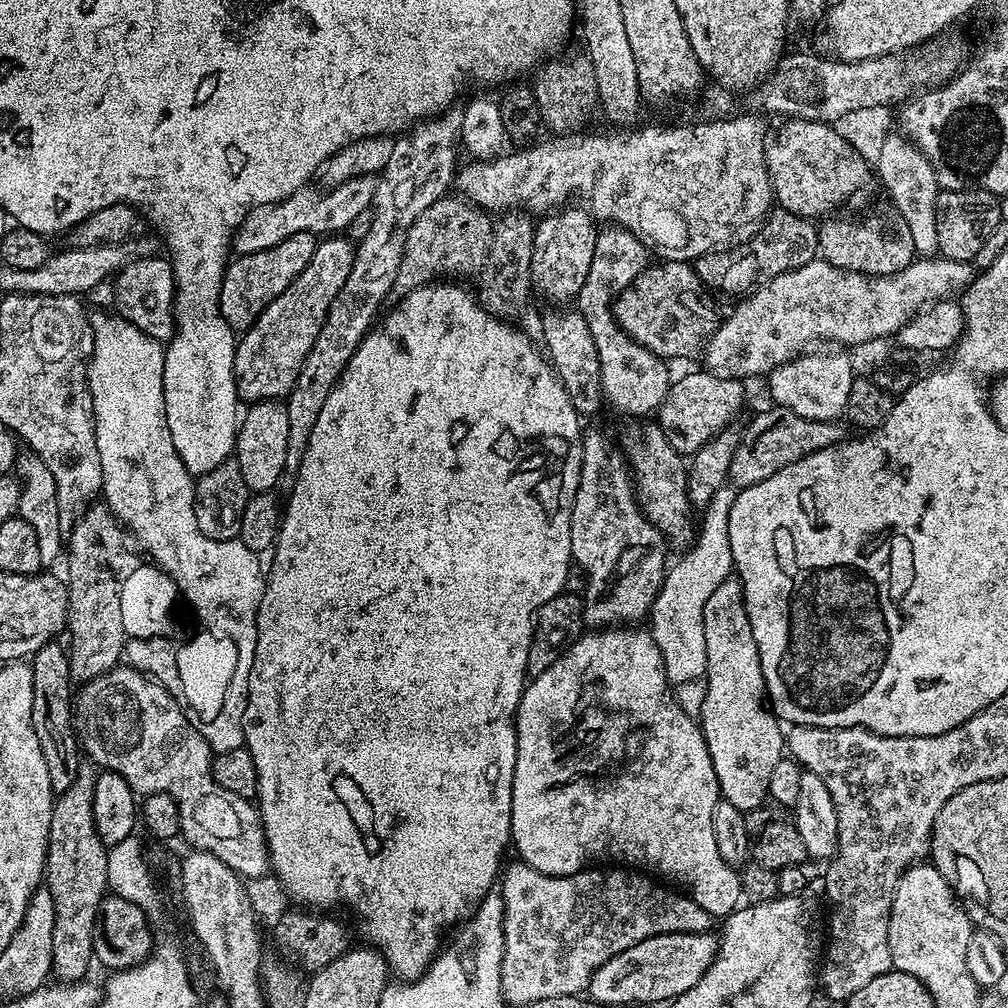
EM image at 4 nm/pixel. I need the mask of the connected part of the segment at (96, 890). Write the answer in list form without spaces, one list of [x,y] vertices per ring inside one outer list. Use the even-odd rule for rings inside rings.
[[[81,763],[70,790],[55,797],[50,814],[50,834],[48,853],[44,863],[46,887],[50,898],[54,898],[54,950],[52,951],[52,976],[59,983],[75,984],[83,981],[88,967],[94,964],[92,939],[96,937],[96,916],[100,913],[100,903],[109,891],[108,887],[108,848],[98,838],[94,830],[94,782],[98,772],[91,763]]]

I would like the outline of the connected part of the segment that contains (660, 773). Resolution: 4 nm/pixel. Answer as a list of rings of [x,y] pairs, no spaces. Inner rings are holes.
[[[620,626],[615,630],[592,630],[587,633],[589,636],[577,635],[548,670],[527,681],[515,718],[516,761],[512,783],[511,843],[514,848],[516,844],[516,852],[520,855],[517,857],[523,863],[547,876],[573,876],[593,862],[607,861],[604,860],[607,856],[612,859],[609,861],[623,862],[628,866],[640,866],[645,860],[653,868],[653,873],[661,872],[656,874],[669,876],[664,878],[683,889],[694,902],[698,902],[698,906],[707,908],[712,917],[726,918],[741,907],[742,893],[740,872],[724,861],[718,852],[718,842],[714,842],[714,806],[722,797],[710,750],[707,749],[701,725],[683,712],[675,698],[673,685],[668,683],[668,676],[664,672],[662,654],[651,631],[644,629],[643,632],[642,629],[640,626]]]

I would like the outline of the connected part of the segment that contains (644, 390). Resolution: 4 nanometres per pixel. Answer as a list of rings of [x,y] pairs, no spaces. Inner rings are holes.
[[[604,226],[596,233],[594,262],[590,262],[590,274],[582,282],[580,295],[574,304],[582,318],[590,326],[594,347],[598,350],[600,381],[604,399],[628,416],[648,416],[657,411],[670,387],[669,365],[621,330],[612,314],[612,306],[622,290],[626,290],[649,267],[650,253],[643,242],[625,228]]]

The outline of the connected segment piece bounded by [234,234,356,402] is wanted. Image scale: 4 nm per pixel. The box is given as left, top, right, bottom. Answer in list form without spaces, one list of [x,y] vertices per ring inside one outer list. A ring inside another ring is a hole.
[[[336,234],[321,239],[306,270],[302,270],[302,274],[266,306],[255,324],[239,337],[234,354],[234,374],[236,395],[241,401],[278,400],[292,391],[306,354],[310,354],[314,338],[318,338],[318,330],[322,330],[322,322],[326,322],[326,314],[334,298],[338,298],[338,290],[342,290],[346,278],[350,278],[356,250],[353,241],[344,238]]]

